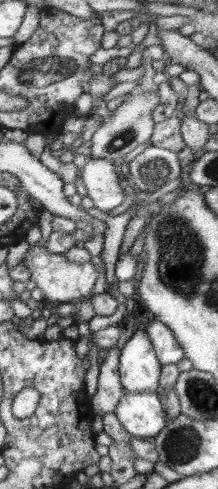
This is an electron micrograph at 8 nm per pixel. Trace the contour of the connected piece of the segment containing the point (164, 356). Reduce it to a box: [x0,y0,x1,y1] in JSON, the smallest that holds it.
[146,319,186,369]

